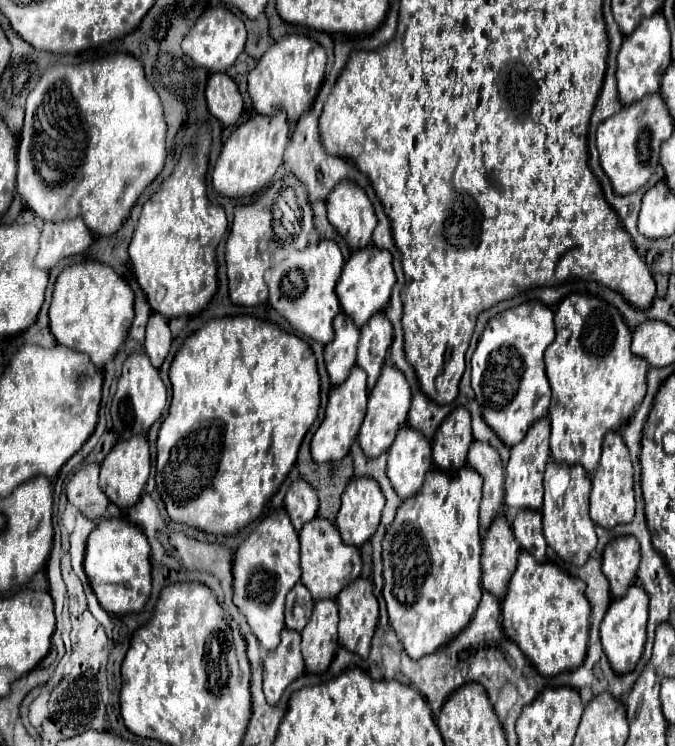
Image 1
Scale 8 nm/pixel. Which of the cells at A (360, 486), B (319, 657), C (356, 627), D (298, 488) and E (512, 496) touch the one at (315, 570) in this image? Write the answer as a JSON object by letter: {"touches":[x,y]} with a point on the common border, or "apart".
{"A":{"touches":[342,539]},"B":{"touches":[325,598]},"C":{"touches":[347,586]},"D":{"touches":[307,521]},"E":"apart"}

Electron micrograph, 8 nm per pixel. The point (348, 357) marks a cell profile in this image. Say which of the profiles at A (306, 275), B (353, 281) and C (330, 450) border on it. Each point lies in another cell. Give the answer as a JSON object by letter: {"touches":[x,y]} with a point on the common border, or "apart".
{"A":{"touches":[333,328]},"B":{"touches":[351,318]},"C":{"touches":[346,377]}}

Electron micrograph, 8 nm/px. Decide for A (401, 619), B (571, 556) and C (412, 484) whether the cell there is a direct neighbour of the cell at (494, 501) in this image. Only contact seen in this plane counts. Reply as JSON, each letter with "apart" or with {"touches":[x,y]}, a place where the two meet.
{"A":{"touches":[481,496]},"B":"apart","C":"apart"}

